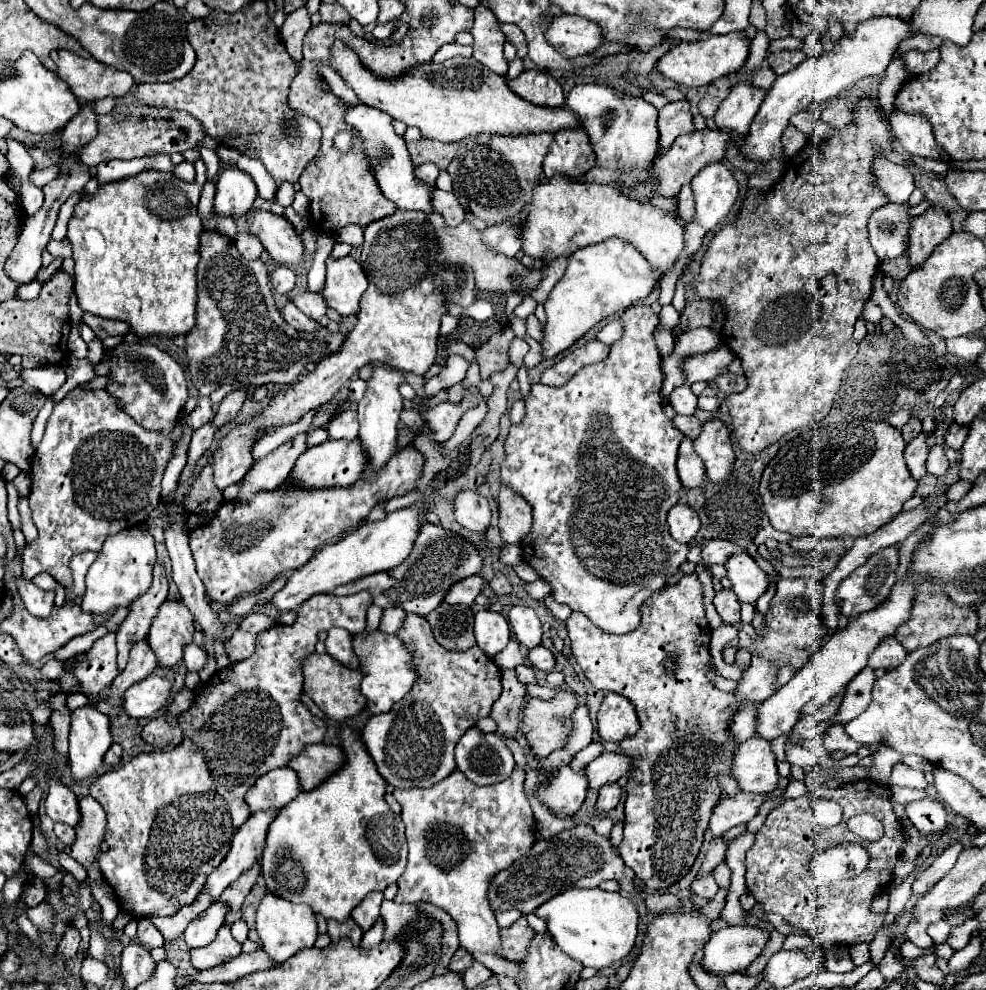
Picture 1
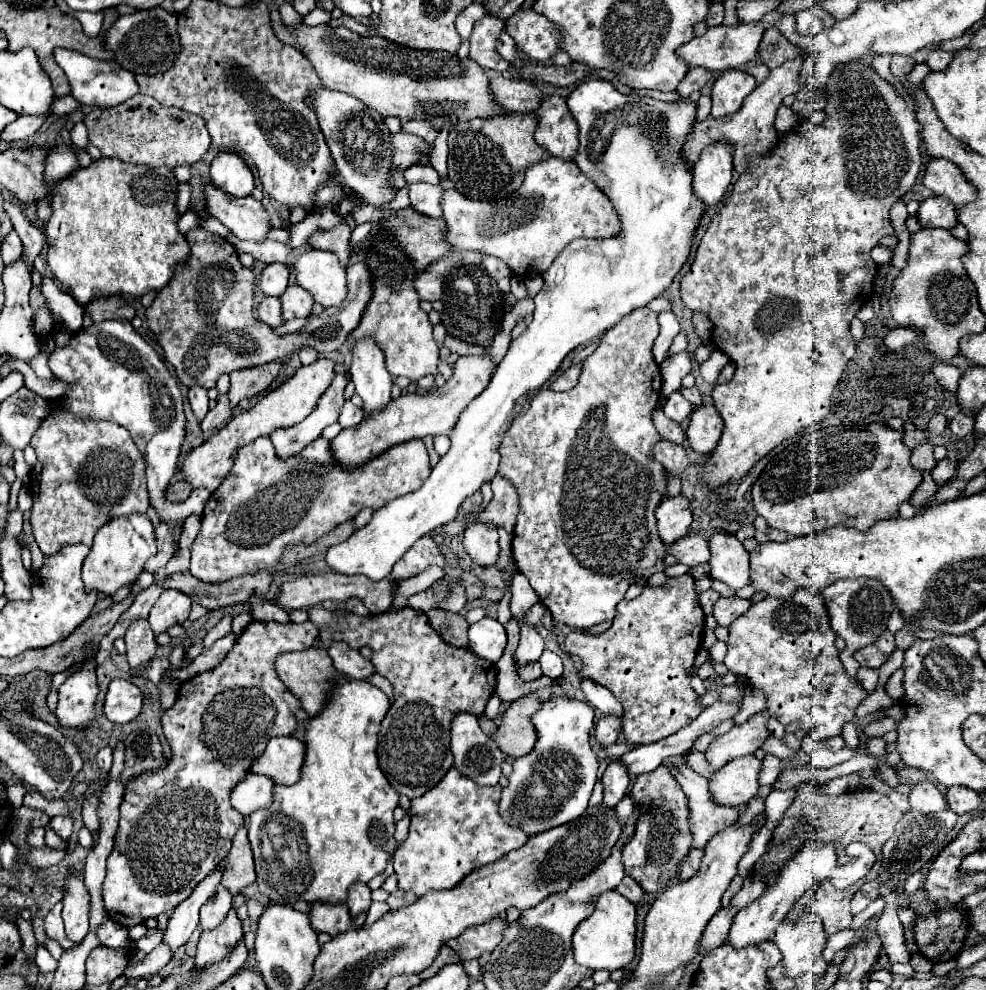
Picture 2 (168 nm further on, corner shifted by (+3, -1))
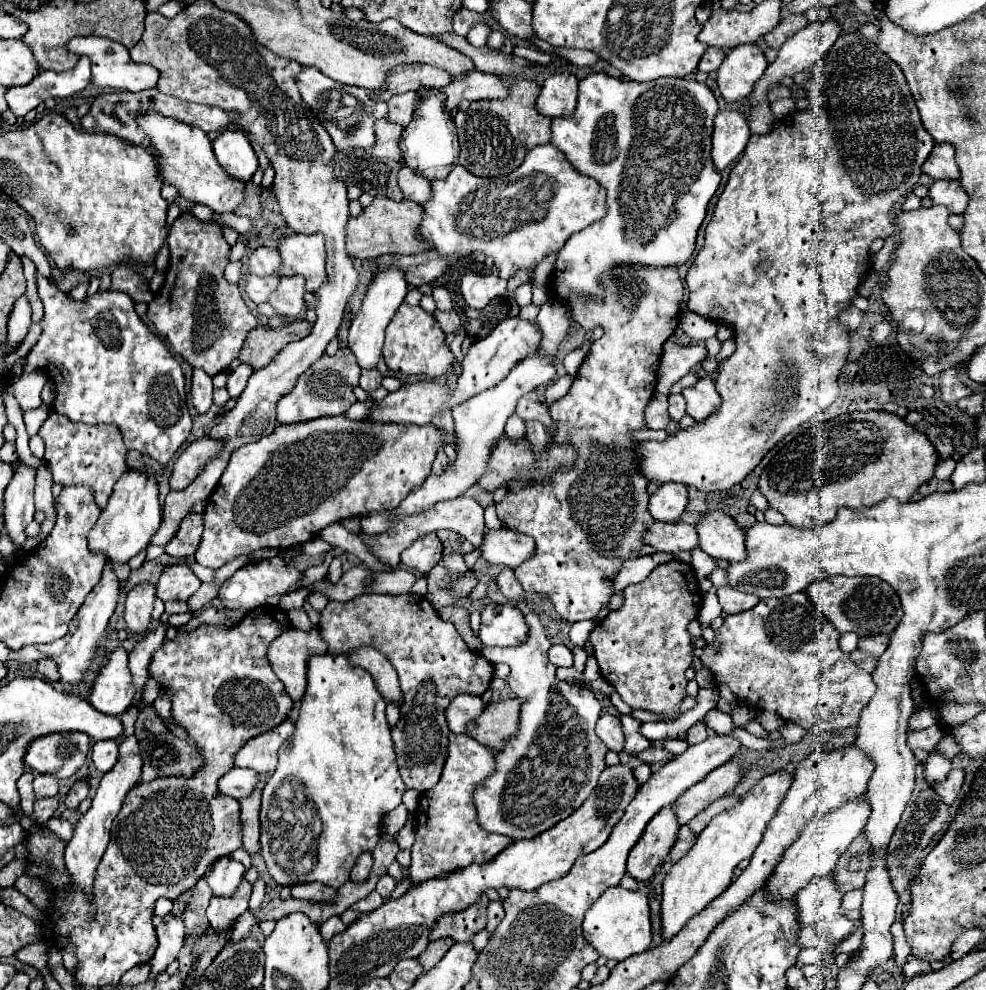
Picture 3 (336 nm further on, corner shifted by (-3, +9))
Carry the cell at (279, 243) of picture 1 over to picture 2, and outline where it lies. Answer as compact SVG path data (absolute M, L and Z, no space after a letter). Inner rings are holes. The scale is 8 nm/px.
M210 183L206 185L206 195L206 213L220 219L238 239L256 243L266 241L272 225L270 215L260 201L252 197L230 197Z

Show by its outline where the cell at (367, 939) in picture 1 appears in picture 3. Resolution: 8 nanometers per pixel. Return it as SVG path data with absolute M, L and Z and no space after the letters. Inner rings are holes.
M384 875L384 877L376 883L376 891L378 891L384 899L392 893L394 887L396 887L396 881L394 881L394 877L390 877L390 875Z

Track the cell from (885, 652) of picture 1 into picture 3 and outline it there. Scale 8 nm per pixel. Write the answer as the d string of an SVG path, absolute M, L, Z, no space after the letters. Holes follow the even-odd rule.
M874 635L874 637L862 637L858 641L858 649L868 653L868 655L874 655L874 657L880 657L884 651L886 651L886 645L888 645L890 637L888 635Z

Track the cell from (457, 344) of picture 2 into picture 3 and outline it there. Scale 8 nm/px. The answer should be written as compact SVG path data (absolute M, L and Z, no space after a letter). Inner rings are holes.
M436 309L436 311L432 311L432 315L436 317L436 321L440 323L440 327L446 335L458 327L458 315L454 311L438 311Z

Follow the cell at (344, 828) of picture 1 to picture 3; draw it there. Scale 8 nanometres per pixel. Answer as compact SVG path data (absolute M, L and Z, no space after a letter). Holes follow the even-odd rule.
M324 653L324 655L318 655L318 657L310 657L308 661L308 685L306 685L306 697L302 699L302 707L300 707L300 717L298 721L294 723L294 737L290 737L290 741L286 741L286 745L282 745L282 749L278 751L278 767L276 767L276 773L270 775L266 787L264 787L264 793L262 793L262 811L260 811L260 823L262 823L262 829L260 829L260 843L262 843L262 855L264 855L264 861L268 865L268 871L272 875L272 879L284 887L290 887L294 883L310 883L310 881L320 881L324 885L330 885L330 887L340 887L348 881L350 877L350 871L358 859L358 855L362 851L374 851L376 843L380 841L382 837L382 831L380 831L380 823L384 819L384 815L398 807L402 803L402 795L406 791L406 785L398 773L398 767L396 767L396 753L394 753L394 743L392 743L392 737L390 737L390 725L386 721L386 703L382 699L382 695L378 693L372 677L368 671L364 671L362 667L354 667L348 659L348 653L336 653L336 655L330 655L330 653Z

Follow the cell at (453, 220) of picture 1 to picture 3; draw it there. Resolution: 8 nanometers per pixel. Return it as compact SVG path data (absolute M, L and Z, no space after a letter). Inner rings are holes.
M406 165L398 171L398 187L404 193L406 199L414 203L424 203L430 199L430 181L424 177L418 177L414 171L410 171Z

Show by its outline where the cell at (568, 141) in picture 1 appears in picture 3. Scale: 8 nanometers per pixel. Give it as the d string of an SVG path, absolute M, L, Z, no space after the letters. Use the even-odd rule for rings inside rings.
M572 73L550 75L536 99L536 109L548 117L570 117L576 109L578 79Z

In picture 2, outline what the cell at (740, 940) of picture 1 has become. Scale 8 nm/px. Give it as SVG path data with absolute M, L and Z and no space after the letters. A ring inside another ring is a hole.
M808 843L798 855L796 859L788 861L788 865L782 869L778 883L770 889L764 891L764 895L760 895L760 899L756 899L752 905L744 907L738 911L738 915L732 921L732 927L728 931L728 939L726 943L736 947L736 949L744 949L748 945L760 945L764 941L772 941L772 935L776 931L776 927L782 923L784 915L792 909L794 901L800 899L806 891L810 889L818 889L820 885L816 881L826 881L826 877L830 875L832 867L836 865L836 853L832 845L824 845L824 847L814 847L812 843Z

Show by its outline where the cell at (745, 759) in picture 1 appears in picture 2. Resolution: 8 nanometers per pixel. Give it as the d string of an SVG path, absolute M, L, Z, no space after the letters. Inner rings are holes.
M756 755L730 759L710 781L710 791L716 803L722 805L744 805L756 797L760 783L758 775L762 761Z

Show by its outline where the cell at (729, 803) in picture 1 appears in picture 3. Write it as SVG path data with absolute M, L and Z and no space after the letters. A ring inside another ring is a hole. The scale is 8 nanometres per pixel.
M650 747L650 749L642 751L642 753L638 753L636 759L640 759L640 761L650 765L650 763L666 763L668 759L672 759L672 755L668 751L664 751L662 747Z

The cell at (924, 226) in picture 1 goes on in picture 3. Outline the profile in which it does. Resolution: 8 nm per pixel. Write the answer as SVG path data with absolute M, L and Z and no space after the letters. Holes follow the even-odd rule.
M958 179L934 181L934 185L930 187L930 199L934 201L934 205L946 205L950 213L964 213L968 205L968 195Z

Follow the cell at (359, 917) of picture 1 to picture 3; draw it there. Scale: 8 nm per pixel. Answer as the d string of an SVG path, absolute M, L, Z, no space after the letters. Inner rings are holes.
M362 853L362 857L358 857L358 861L356 861L354 869L352 869L350 879L356 881L356 883L358 881L366 881L370 869L372 869L372 855L370 853Z

